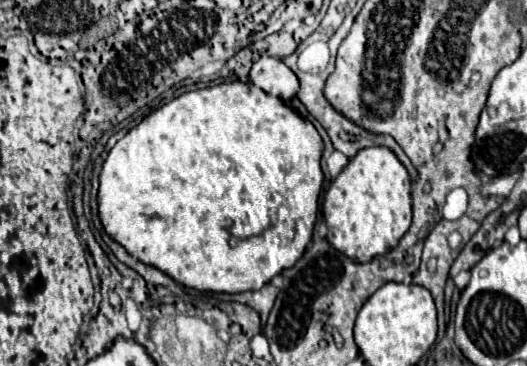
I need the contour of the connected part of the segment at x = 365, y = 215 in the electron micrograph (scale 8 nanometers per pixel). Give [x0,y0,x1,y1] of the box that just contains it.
[322,146,412,260]

